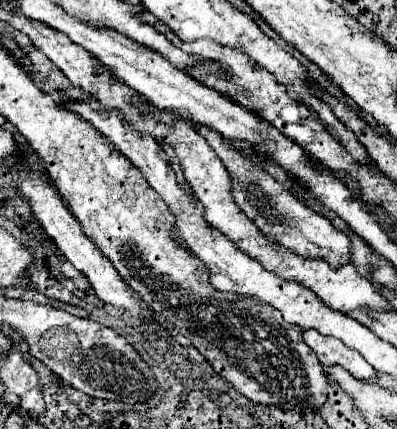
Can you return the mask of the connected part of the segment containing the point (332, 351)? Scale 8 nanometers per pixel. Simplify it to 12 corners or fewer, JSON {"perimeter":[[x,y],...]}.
{"perimeter":[[316,330],[304,342],[320,364],[342,366],[358,380],[370,380],[376,370],[356,350]]}

